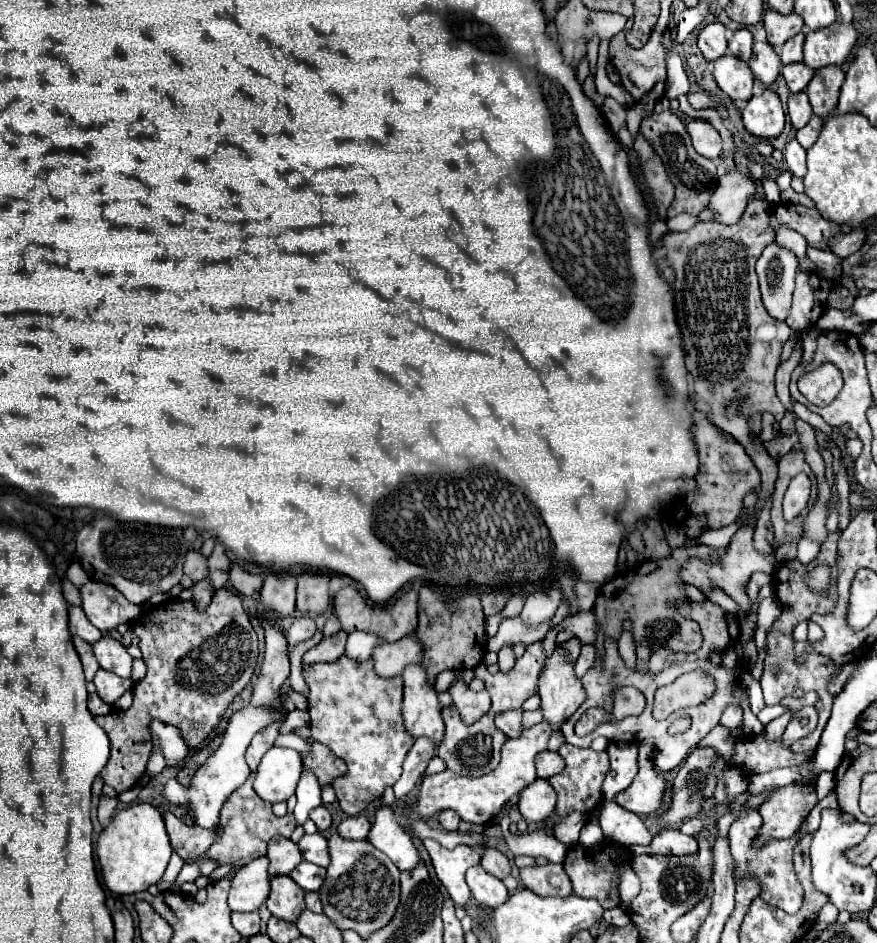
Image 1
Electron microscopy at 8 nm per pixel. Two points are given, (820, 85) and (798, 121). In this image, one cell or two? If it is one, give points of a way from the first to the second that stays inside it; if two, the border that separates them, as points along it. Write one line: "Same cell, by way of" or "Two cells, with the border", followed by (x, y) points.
Two cells, with the border (805, 91), (806, 95), (808, 95), (810, 105), (812, 106), (813, 115)

